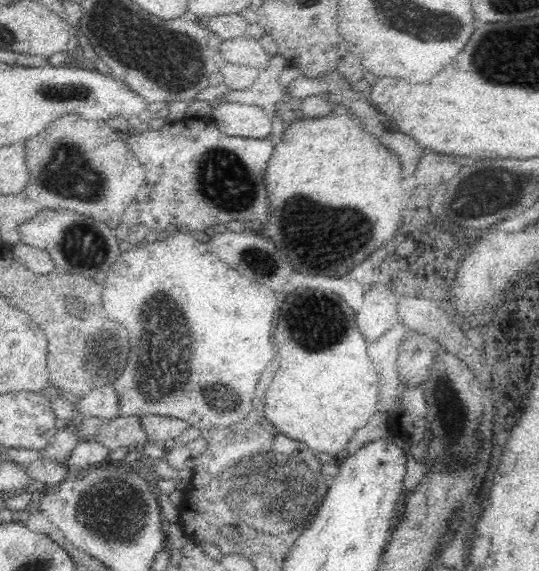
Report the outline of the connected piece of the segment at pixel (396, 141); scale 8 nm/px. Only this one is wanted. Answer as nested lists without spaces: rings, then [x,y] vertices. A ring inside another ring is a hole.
[[[383,128],[383,140],[381,142],[387,142],[387,146],[397,154],[402,166],[402,179],[415,179],[415,174],[419,171],[421,166],[421,160],[423,160],[423,148],[417,146],[417,142],[403,134],[399,128]]]

